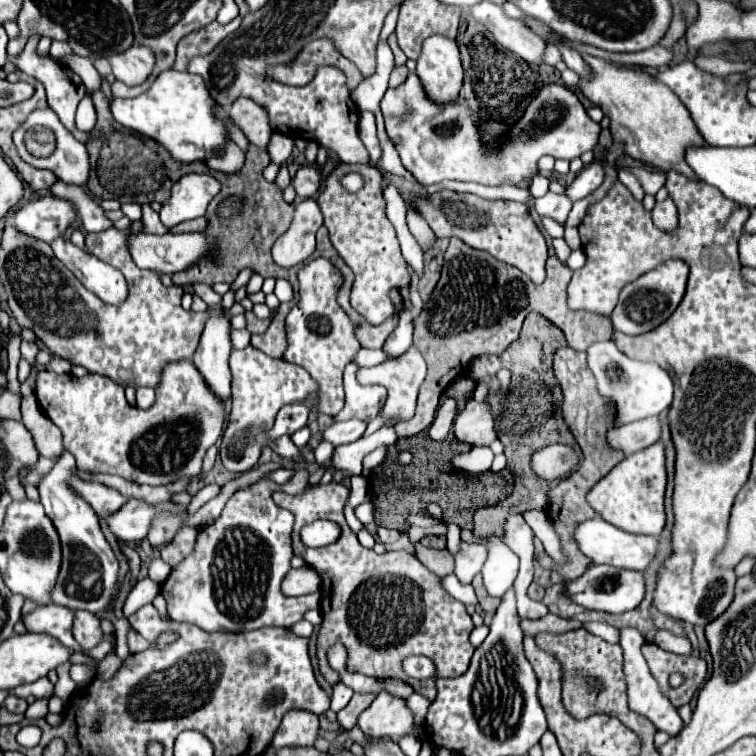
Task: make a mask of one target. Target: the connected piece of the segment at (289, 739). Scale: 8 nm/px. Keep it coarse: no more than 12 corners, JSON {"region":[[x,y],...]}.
{"region":[[290,711],[272,745],[312,747],[318,739],[314,713]]}

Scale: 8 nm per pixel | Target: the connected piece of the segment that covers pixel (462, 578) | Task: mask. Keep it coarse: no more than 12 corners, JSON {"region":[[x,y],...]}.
{"region":[[460,541],[454,575],[472,583],[486,561],[486,547]]}

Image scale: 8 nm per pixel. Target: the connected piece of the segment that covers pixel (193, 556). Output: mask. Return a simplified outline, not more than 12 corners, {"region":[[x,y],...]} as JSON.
{"region":[[238,489],[160,593],[204,631],[290,627],[320,595],[280,591],[294,517]]}

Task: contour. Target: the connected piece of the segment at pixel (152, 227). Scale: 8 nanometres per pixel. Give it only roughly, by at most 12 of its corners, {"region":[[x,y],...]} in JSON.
{"region":[[142,205],[144,233],[164,235],[168,229],[160,223],[158,213]]}

